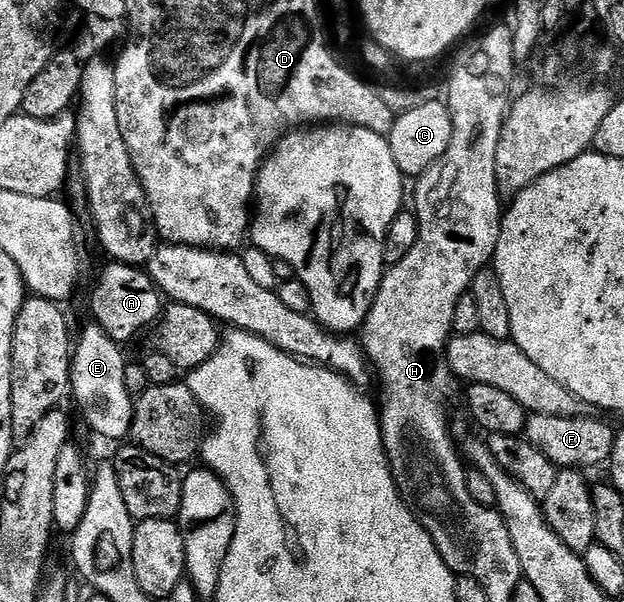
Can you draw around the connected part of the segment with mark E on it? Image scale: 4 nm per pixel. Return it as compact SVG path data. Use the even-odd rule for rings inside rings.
M89 325L75 340L72 352L72 381L70 395L80 406L84 419L104 439L129 438L132 429L134 398L124 383L126 361L121 344L113 341L98 326Z

